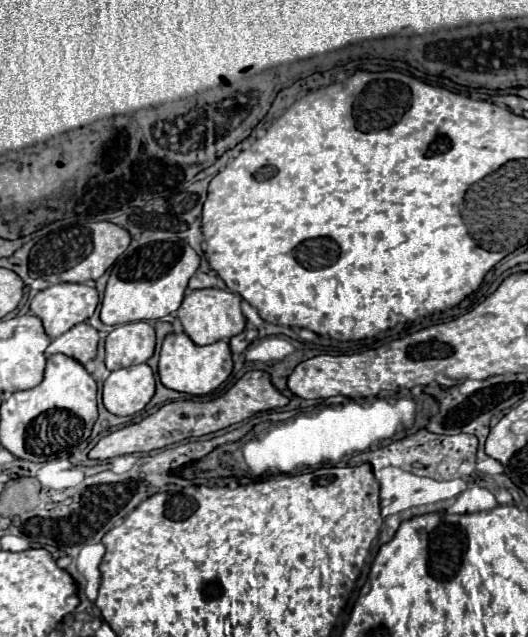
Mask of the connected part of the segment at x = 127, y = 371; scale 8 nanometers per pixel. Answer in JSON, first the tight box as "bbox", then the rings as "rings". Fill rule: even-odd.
{"bbox":[103,363,155,415],"rings":[[[147,363],[113,371],[103,385],[103,405],[113,415],[139,413],[155,393],[155,377]]]}

